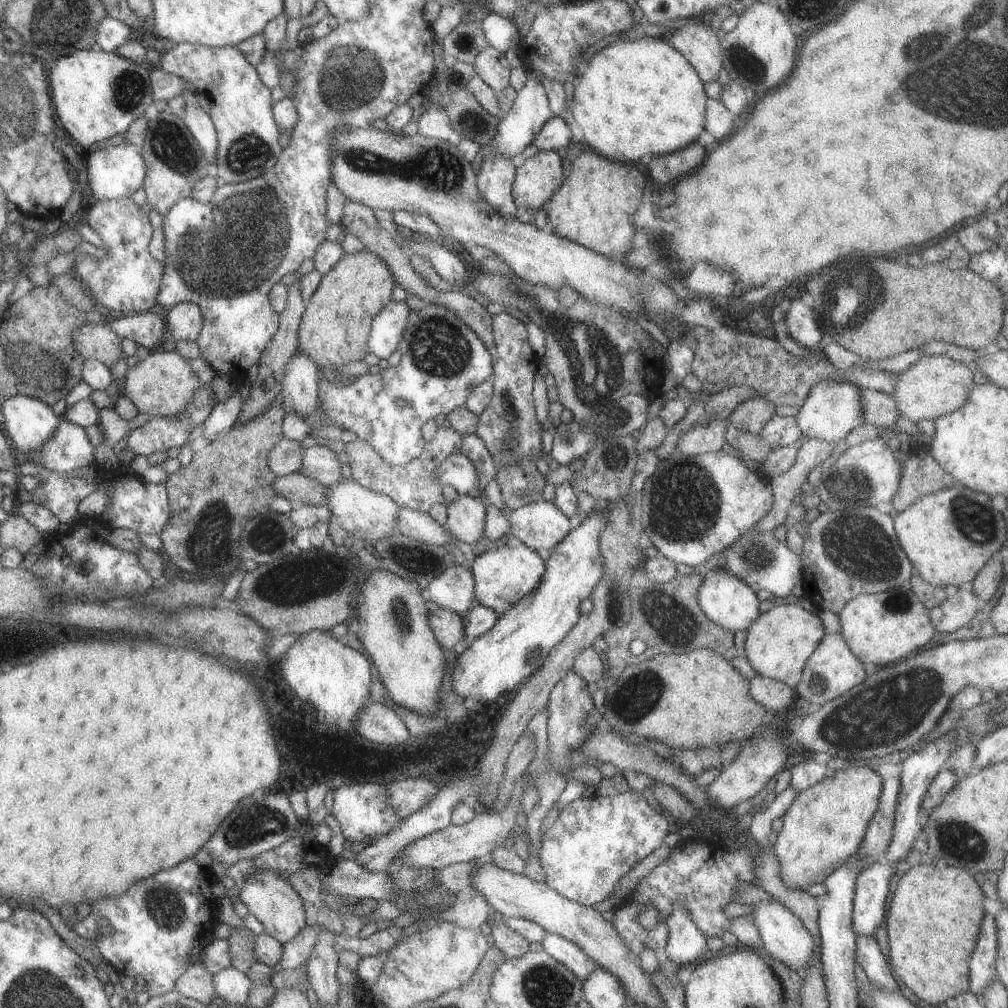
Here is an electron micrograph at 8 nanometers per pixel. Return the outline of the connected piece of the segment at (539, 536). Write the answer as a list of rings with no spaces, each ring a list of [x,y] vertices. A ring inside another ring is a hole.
[[[545,500],[526,504],[512,512],[507,511],[506,516],[510,526],[509,533],[518,538],[521,544],[536,551],[555,548],[570,533],[570,530],[575,525],[564,512],[556,508],[556,504]]]

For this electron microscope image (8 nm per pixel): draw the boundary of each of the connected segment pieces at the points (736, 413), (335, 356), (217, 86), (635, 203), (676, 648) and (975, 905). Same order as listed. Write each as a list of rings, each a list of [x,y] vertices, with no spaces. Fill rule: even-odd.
[[[754,396],[740,406],[736,406],[730,414],[728,422],[737,429],[759,434],[764,426],[776,415],[773,399]]]
[[[368,250],[344,254],[332,269],[323,275],[320,286],[310,300],[306,302],[304,315],[301,319],[298,332],[298,348],[300,354],[310,356],[310,360],[321,371],[324,368],[332,369],[335,373],[348,362],[362,361],[368,355],[366,340],[370,334],[370,326],[374,316],[383,310],[390,302],[392,292],[396,286],[396,280],[384,260],[378,254],[372,254]]]
[[[186,42],[168,44],[167,51],[160,58],[160,69],[190,82],[210,101],[208,115],[218,134],[218,166],[214,173],[217,181],[221,184],[240,183],[270,170],[283,150],[272,113],[274,102],[271,89],[262,83],[256,68],[244,58],[244,54],[236,46],[213,48]]]
[[[584,147],[574,151],[571,167],[568,178],[563,180],[545,207],[554,234],[568,238],[605,258],[620,256],[623,260],[629,257],[637,232],[634,226],[628,224],[640,206],[646,188],[647,172],[636,164],[622,164]],[[618,222],[628,224],[618,226]]]
[[[639,568],[631,577],[629,585],[630,621],[622,627],[612,626],[602,635],[608,644],[607,654],[610,656],[610,660],[605,663],[605,676],[616,680],[629,665],[639,664],[656,654],[686,653],[698,648],[711,649],[732,662],[737,657],[735,636],[708,620],[700,609],[698,588],[702,582],[704,578],[698,574],[678,573],[670,582],[657,584],[649,580]],[[637,639],[643,640],[648,645],[647,650],[640,656],[632,655],[629,650],[630,644]]]
[[[918,863],[898,880],[885,916],[890,968],[923,1002],[938,1006],[969,990],[969,958],[985,917],[984,899],[974,875],[960,867]]]

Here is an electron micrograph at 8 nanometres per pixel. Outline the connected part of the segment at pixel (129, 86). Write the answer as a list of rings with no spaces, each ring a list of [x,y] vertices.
[[[94,49],[76,50],[54,60],[46,68],[46,78],[58,125],[65,130],[74,144],[82,144],[86,151],[92,144],[125,133],[134,120],[144,118],[147,108],[155,102],[152,98],[150,69],[151,67],[146,63],[136,63],[128,58],[117,56],[114,52]]]

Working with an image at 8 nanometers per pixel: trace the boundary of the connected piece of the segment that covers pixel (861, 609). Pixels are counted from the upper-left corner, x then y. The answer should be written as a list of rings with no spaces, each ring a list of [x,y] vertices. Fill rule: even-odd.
[[[907,581],[885,592],[854,596],[837,615],[840,622],[839,632],[853,656],[863,664],[872,662],[880,668],[898,663],[932,641],[935,629],[929,612]]]

